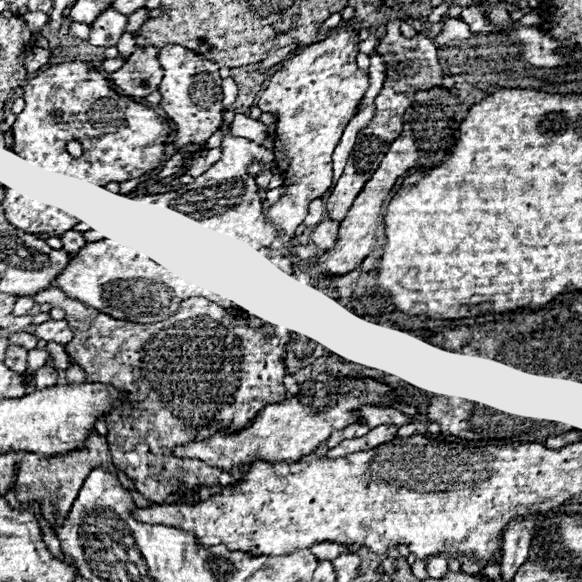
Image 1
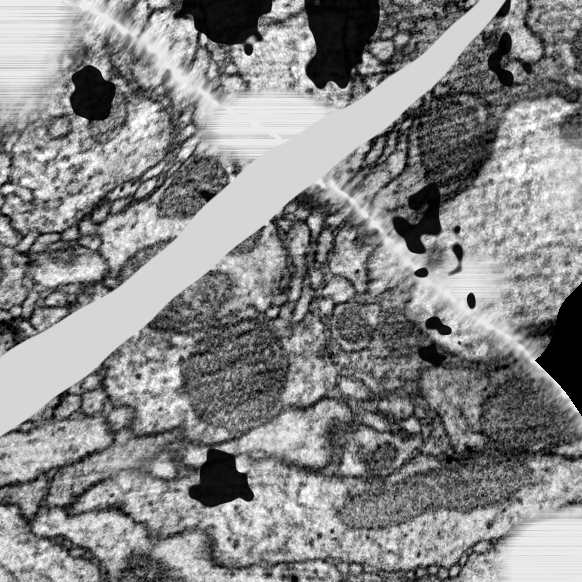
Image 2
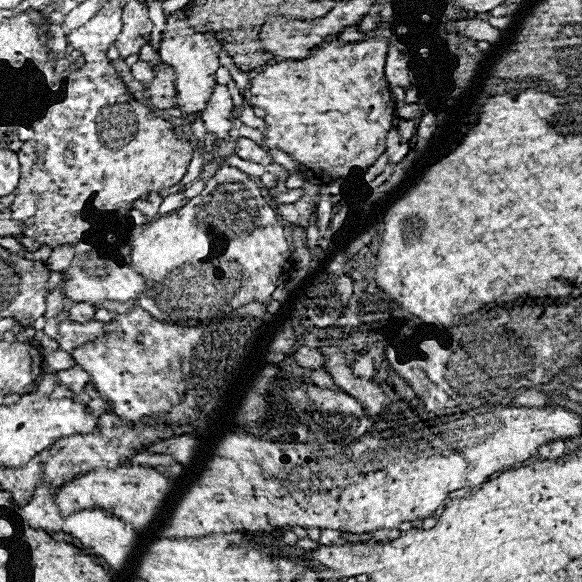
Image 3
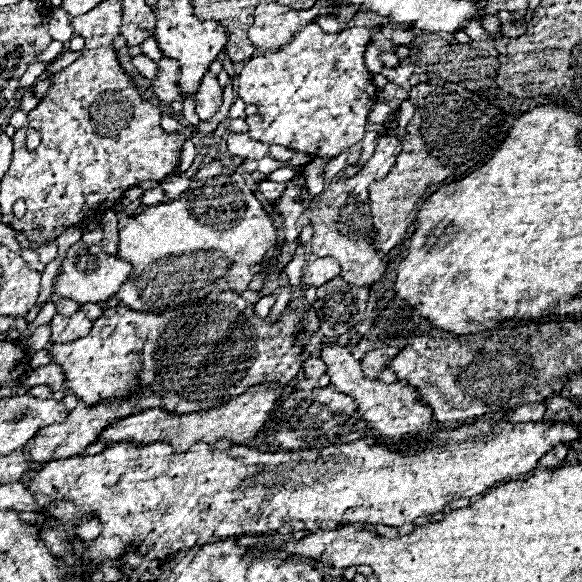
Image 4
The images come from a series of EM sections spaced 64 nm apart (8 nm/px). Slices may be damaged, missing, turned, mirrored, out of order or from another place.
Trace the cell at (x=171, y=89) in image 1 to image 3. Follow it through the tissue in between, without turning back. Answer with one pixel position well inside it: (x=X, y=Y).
(x=192, y=55)

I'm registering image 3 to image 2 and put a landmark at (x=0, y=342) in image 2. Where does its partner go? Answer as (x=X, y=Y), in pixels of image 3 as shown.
(x=22, y=361)

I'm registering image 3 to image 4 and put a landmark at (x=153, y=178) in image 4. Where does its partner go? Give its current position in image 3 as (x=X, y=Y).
(x=165, y=186)

